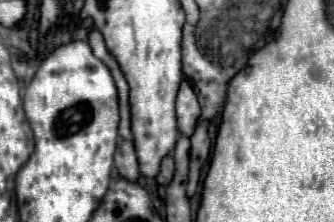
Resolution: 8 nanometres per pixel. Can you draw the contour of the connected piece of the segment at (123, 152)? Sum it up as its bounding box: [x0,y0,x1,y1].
[114,140,140,180]

